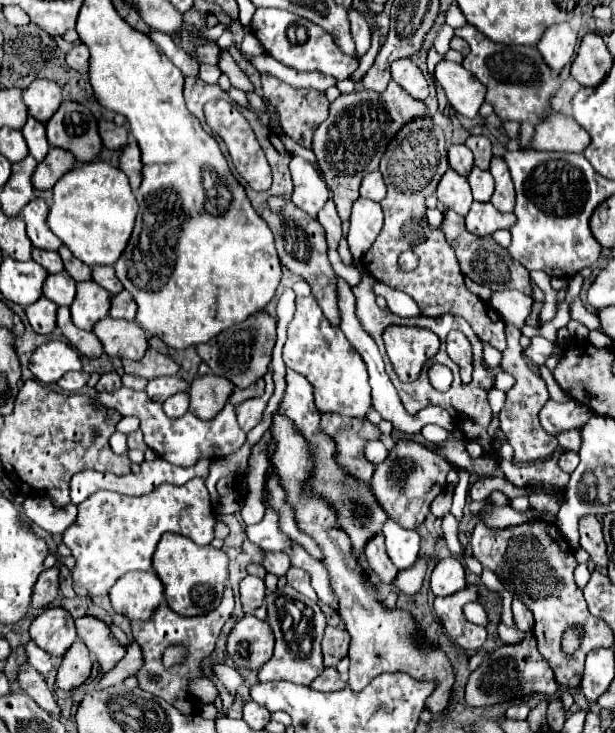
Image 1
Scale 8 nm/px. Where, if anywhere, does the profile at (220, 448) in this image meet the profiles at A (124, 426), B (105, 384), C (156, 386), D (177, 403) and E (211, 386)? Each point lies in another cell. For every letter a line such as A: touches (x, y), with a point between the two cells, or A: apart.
A: touches (135, 417)
B: touches (110, 391)
C: touches (150, 397)
D: touches (169, 415)
E: touches (211, 417)

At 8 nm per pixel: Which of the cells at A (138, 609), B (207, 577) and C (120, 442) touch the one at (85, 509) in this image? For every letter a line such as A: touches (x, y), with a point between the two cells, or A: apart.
A: touches (127, 573)
B: touches (180, 535)
C: apart

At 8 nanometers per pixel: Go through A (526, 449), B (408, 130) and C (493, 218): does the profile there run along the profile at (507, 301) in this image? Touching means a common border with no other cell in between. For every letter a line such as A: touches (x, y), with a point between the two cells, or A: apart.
A: touches (514, 323)
B: touches (497, 312)
C: apart

